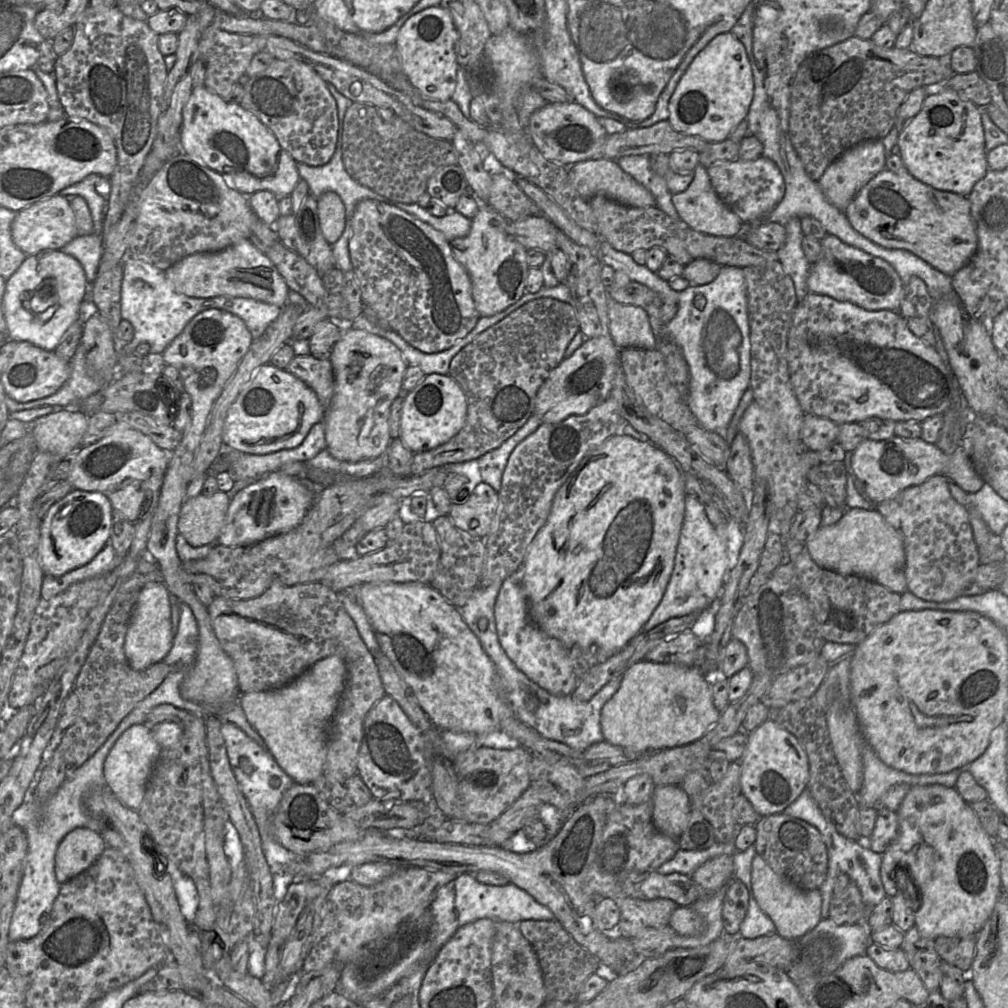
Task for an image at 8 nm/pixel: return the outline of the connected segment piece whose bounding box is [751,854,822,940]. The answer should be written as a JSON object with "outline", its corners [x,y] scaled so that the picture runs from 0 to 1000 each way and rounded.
{"outline":[[[752,847],[746,853],[745,881],[754,902],[767,914],[769,926],[776,931],[792,933],[809,921],[815,912],[813,882],[794,882],[769,866]]]}

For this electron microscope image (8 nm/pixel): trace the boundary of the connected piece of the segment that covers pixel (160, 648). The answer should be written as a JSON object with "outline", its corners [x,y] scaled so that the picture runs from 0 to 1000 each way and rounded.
{"outline":[[[162,576],[143,579],[136,592],[124,633],[124,649],[132,664],[143,665],[162,655],[169,647],[174,633],[170,613],[170,589],[166,581]]]}

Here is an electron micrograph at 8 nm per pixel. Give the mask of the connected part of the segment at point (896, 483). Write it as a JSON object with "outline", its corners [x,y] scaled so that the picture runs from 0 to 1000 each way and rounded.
{"outline":[[[886,432],[879,437],[856,437],[845,448],[844,464],[849,474],[856,480],[856,492],[873,499],[890,491],[896,485],[912,481],[926,471],[936,470],[959,489],[969,488],[976,480],[967,466],[963,450],[965,436],[956,434],[953,443],[944,450],[939,450],[928,440],[920,439],[915,435],[897,436]]]}

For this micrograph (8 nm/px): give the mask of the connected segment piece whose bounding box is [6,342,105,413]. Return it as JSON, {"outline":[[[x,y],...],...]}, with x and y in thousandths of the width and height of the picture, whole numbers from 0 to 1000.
{"outline":[[[79,339],[70,357],[69,374],[59,388],[51,393],[23,400],[7,393],[6,401],[10,410],[42,403],[72,403],[103,384],[104,382],[98,381],[87,373],[84,360],[84,345]]]}

